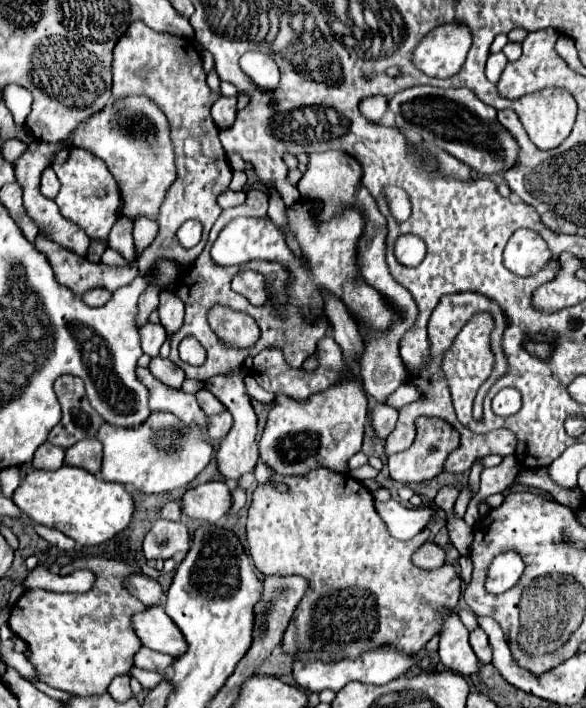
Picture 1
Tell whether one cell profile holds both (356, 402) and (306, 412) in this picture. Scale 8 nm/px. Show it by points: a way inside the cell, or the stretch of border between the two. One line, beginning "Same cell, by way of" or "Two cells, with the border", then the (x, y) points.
Same cell, by way of (331, 420)

